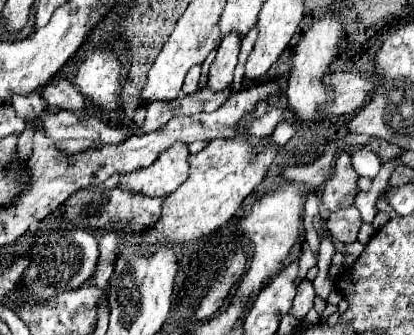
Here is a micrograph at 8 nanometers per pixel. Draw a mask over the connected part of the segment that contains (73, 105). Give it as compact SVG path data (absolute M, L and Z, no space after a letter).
M53 77L41 91L41 95L45 97L45 101L51 107L61 107L63 111L73 111L77 115L83 115L83 107L85 107L85 99L79 91L77 85L73 85L69 79L61 79L61 77Z

